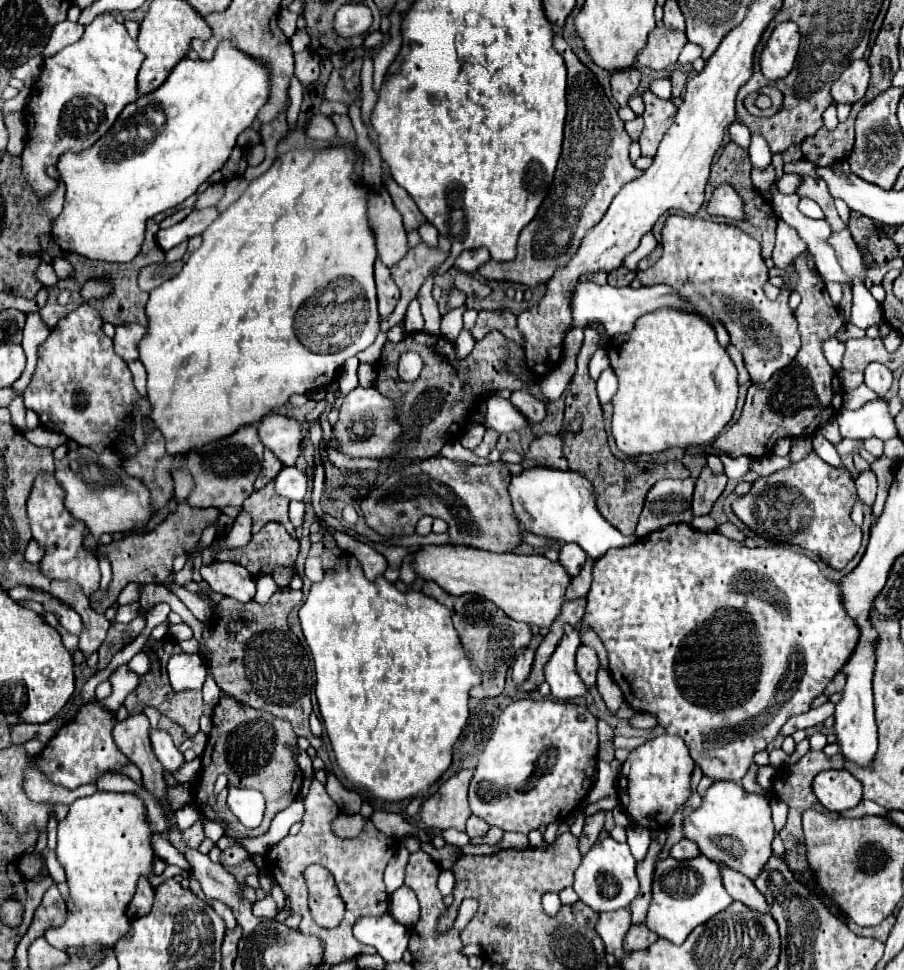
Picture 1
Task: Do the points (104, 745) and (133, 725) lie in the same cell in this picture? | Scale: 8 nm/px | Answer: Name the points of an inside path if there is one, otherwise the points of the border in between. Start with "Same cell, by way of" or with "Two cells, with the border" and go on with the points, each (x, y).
Two cells, with the border (117, 721), (112, 730), (112, 736), (120, 752), (131, 763)

